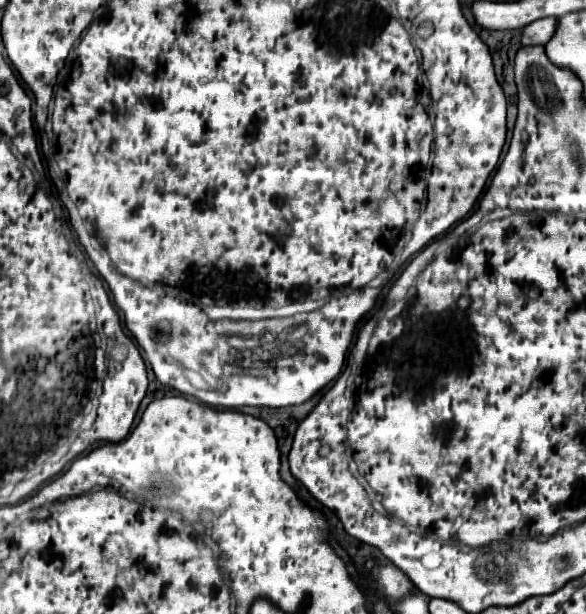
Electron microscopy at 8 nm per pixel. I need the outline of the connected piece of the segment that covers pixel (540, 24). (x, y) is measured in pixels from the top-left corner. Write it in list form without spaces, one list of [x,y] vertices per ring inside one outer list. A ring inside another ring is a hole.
[[[556,17],[534,21],[532,25],[526,25],[520,31],[520,43],[522,45],[546,45],[554,31],[556,31]]]

